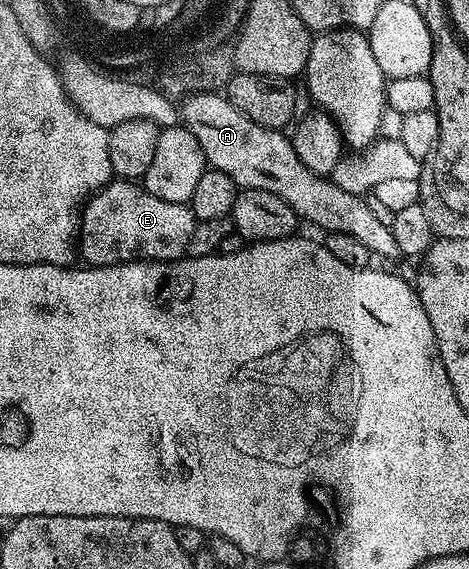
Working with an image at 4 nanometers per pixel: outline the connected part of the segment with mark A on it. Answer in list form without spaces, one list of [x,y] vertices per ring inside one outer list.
[[[204,92],[196,95],[192,100],[194,101],[187,110],[185,108],[182,111],[182,121],[187,129],[193,132],[193,136],[197,136],[197,144],[201,144],[201,152],[208,163],[214,169],[225,172],[225,176],[234,180],[236,187],[273,192],[273,196],[281,196],[281,200],[285,200],[285,204],[289,204],[289,208],[293,208],[295,215],[304,223],[312,222],[327,234],[345,232],[345,236],[354,236],[360,244],[365,244],[365,248],[369,248],[370,253],[380,253],[390,260],[400,257],[397,240],[393,240],[393,232],[384,215],[364,195],[346,191],[330,177],[315,174],[309,168],[305,168],[305,164],[301,164],[297,156],[294,141],[286,133],[266,130],[264,126],[253,124],[253,120],[246,118],[222,93]]]

